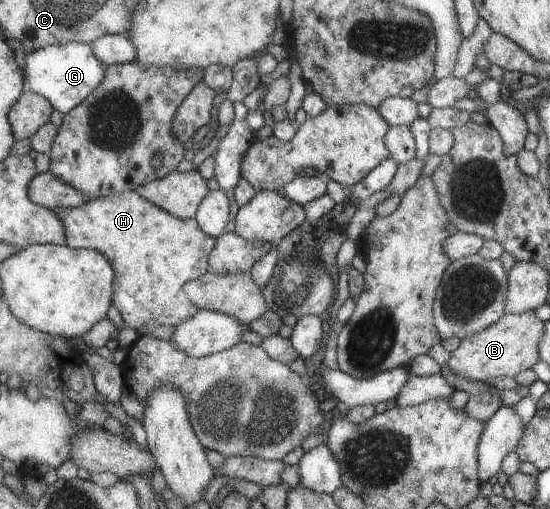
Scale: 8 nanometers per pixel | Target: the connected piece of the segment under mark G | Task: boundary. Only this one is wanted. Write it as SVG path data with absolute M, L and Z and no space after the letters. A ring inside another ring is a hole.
M66 43L46 46L26 54L24 88L47 97L56 110L66 114L78 107L103 82L107 65L95 55L88 43Z

